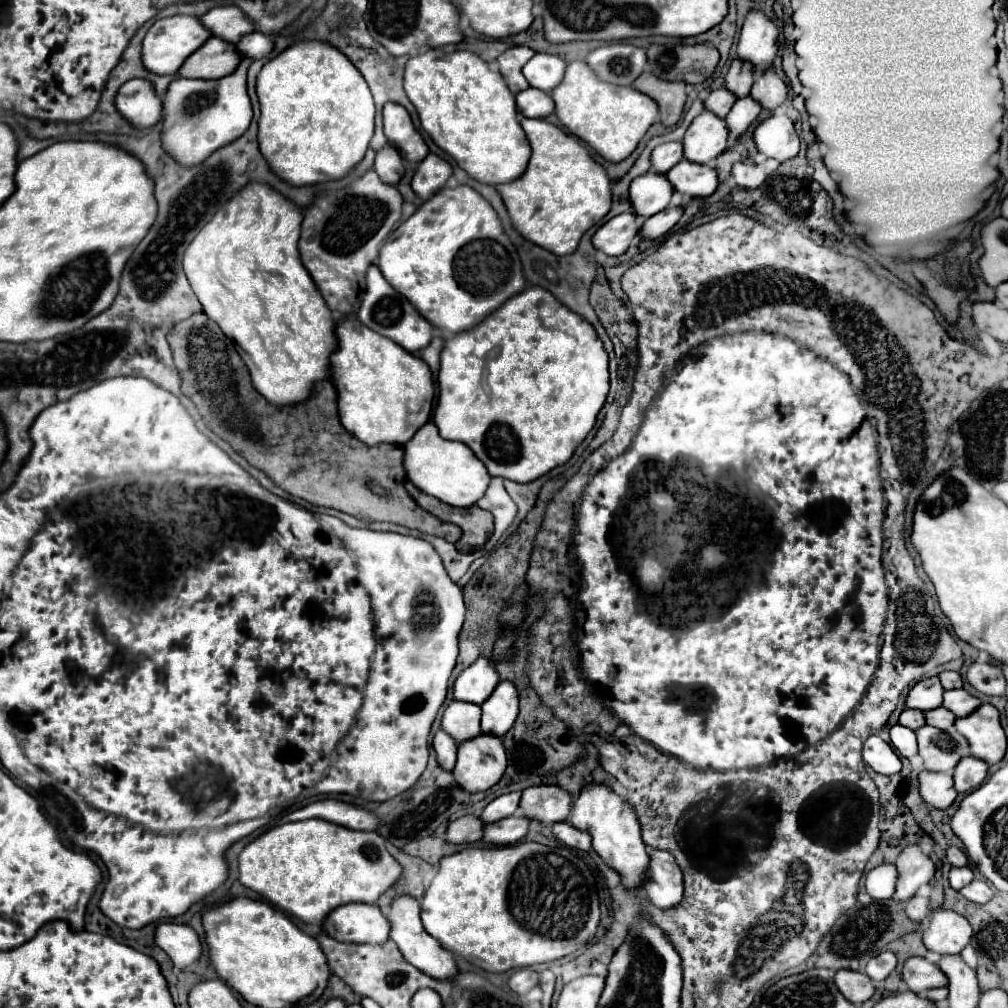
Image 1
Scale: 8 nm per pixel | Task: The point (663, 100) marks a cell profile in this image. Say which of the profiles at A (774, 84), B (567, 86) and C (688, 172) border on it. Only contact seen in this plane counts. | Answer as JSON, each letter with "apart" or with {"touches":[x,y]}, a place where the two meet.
{"A":"apart","B":{"touches":[649,97]},"C":"apart"}

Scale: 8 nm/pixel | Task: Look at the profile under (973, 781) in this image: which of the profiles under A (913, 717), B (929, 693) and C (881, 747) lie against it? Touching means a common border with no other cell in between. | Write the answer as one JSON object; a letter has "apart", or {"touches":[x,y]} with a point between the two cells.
{"A":"apart","B":"apart","C":"apart"}

